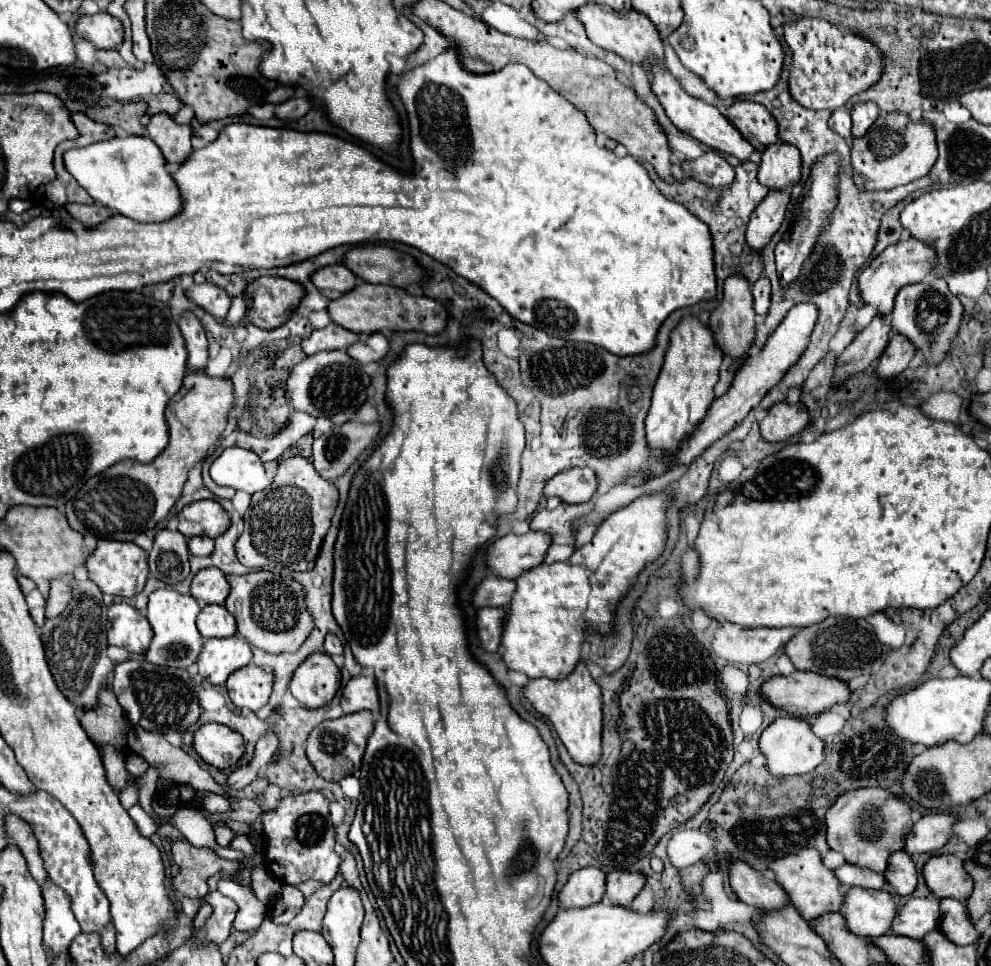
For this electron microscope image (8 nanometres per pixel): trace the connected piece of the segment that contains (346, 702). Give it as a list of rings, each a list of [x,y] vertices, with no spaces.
[[[363,674],[363,676],[351,678],[349,684],[343,688],[341,706],[345,714],[379,708],[379,692],[377,692],[375,676]]]

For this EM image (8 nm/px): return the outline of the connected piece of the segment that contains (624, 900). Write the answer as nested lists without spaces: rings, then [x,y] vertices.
[[[615,870],[607,874],[605,900],[615,902],[617,906],[629,906],[631,900],[641,892],[645,884],[645,876],[639,872],[623,872]]]

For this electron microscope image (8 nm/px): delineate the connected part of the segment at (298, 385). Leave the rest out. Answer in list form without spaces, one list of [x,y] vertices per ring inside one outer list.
[[[319,352],[301,360],[289,374],[287,380],[287,402],[293,410],[307,412],[311,416],[325,416],[335,424],[351,420],[351,416],[361,408],[369,396],[371,378],[361,370],[347,352]]]

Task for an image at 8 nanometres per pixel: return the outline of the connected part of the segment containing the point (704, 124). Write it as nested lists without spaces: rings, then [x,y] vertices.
[[[661,62],[653,64],[653,84],[651,84],[651,88],[653,88],[655,96],[659,98],[661,106],[665,108],[665,114],[669,116],[669,120],[671,120],[681,132],[685,132],[685,134],[697,138],[699,142],[707,144],[709,148],[713,148],[713,150],[717,150],[717,152],[721,152],[721,154],[731,154],[731,156],[735,156],[735,158],[739,158],[739,160],[749,160],[751,154],[755,152],[755,148],[735,130],[735,126],[729,124],[729,120],[727,120],[715,106],[691,98],[691,96],[681,88],[681,84],[667,72],[667,68],[665,68]]]

